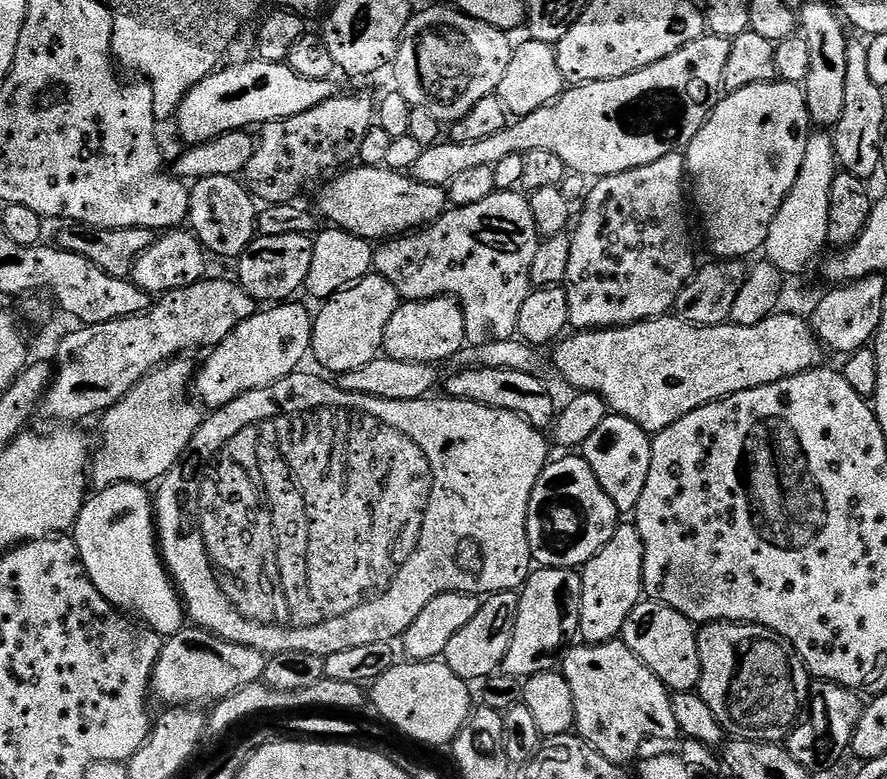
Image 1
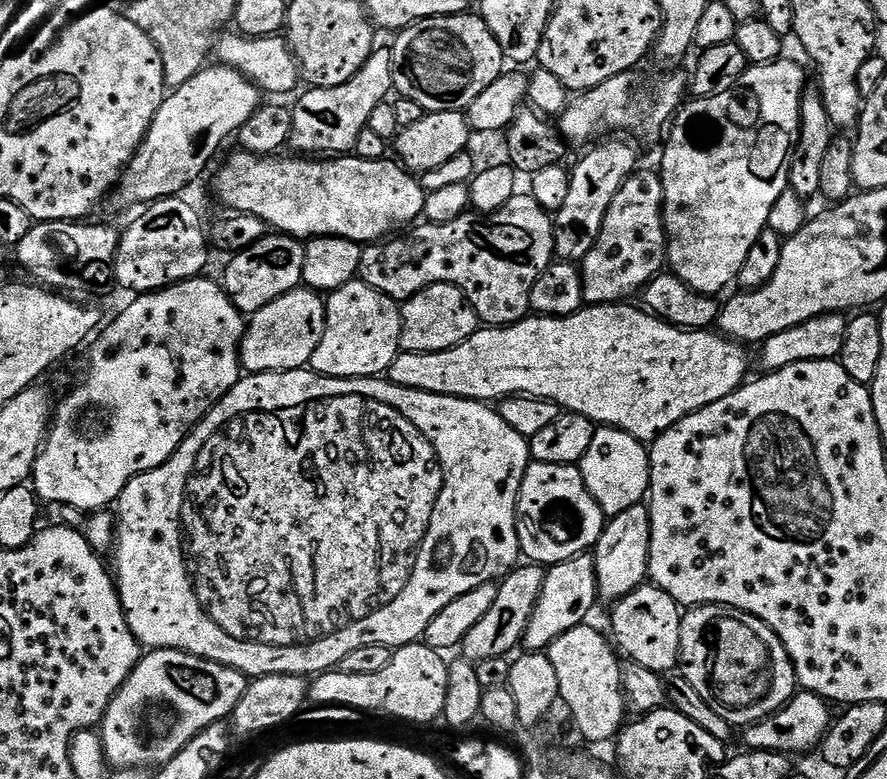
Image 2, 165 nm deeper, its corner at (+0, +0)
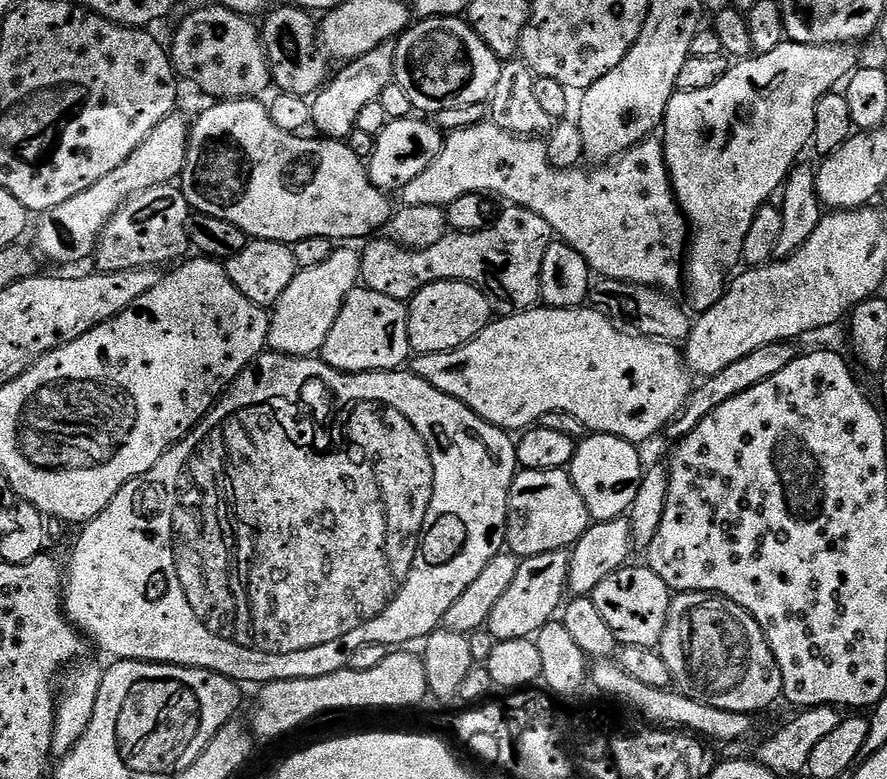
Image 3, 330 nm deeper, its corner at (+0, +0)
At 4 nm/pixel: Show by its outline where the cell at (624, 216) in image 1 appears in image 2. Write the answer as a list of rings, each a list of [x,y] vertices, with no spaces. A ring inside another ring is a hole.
[[[637,170],[614,194],[602,234],[579,265],[584,287],[584,303],[618,304],[631,301],[632,295],[643,293],[645,286],[666,268],[668,235],[664,232],[664,187],[659,171]]]

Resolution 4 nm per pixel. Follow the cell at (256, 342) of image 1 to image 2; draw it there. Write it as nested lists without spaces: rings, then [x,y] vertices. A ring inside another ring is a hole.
[[[298,287],[293,292],[282,294],[270,306],[262,306],[262,310],[251,313],[244,329],[244,341],[240,344],[240,363],[245,373],[254,372],[289,372],[295,368],[303,368],[311,365],[314,350],[322,342],[326,314],[324,313],[326,300],[319,292],[313,292],[311,288]]]

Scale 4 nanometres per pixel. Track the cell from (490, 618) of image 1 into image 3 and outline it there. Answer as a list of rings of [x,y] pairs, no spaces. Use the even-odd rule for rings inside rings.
[[[550,550],[546,554],[534,554],[520,560],[518,574],[510,582],[510,590],[498,598],[486,625],[490,634],[501,640],[526,640],[535,637],[561,611],[566,600],[568,571],[571,555],[565,550]]]

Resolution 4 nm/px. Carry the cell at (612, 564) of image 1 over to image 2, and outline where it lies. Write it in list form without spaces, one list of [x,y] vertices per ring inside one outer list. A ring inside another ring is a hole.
[[[641,502],[622,510],[604,525],[604,533],[594,549],[596,561],[596,590],[601,601],[615,602],[638,590],[649,579],[648,559],[652,541],[652,523],[647,503]]]

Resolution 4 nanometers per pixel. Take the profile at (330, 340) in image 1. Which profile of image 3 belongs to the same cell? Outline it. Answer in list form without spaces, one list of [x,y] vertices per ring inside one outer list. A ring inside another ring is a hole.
[[[358,286],[344,297],[342,310],[318,356],[339,372],[387,372],[403,369],[409,363],[411,347],[407,303]]]

